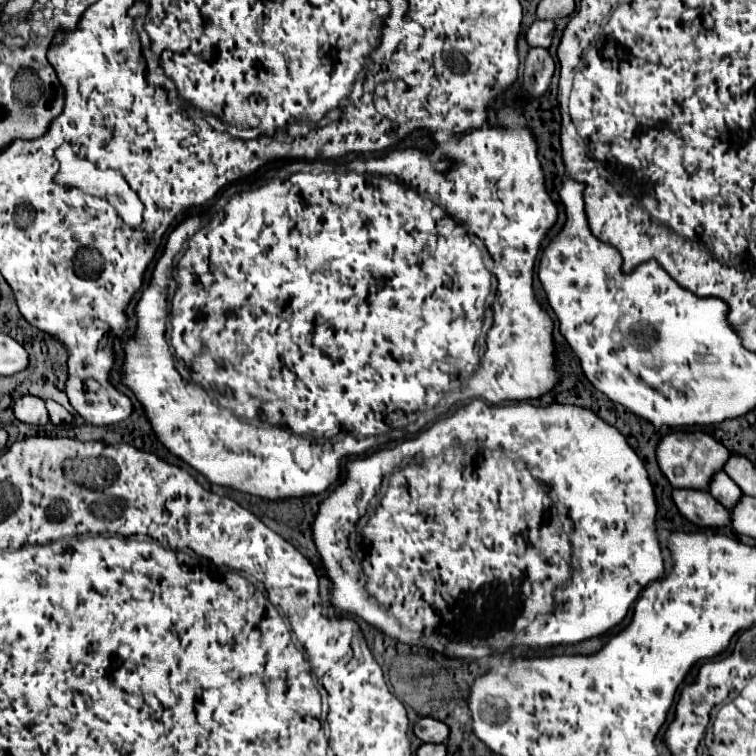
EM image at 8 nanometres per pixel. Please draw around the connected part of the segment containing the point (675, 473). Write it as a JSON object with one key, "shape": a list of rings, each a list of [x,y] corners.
{"shape":[[[674,431],[664,435],[656,447],[656,461],[660,471],[676,489],[708,489],[710,477],[724,467],[730,451],[704,431]]]}

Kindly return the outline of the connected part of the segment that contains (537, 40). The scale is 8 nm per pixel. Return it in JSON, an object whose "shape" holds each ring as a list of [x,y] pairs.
{"shape":[[[536,19],[526,33],[528,47],[550,47],[552,37],[554,37],[554,27],[556,27],[554,21]]]}

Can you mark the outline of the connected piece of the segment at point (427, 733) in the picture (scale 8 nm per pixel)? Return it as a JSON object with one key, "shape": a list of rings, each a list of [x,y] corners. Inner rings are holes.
{"shape":[[[422,717],[414,723],[412,727],[414,735],[424,741],[424,743],[444,743],[444,739],[448,737],[448,727],[444,727],[444,723],[432,719],[432,717]]]}

